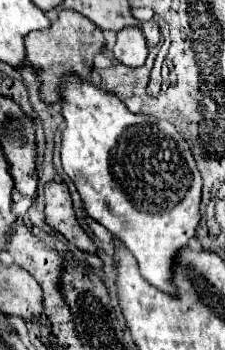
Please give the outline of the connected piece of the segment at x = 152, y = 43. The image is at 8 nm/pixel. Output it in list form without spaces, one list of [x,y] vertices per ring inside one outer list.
[[[146,21],[142,25],[142,31],[144,31],[144,37],[146,37],[146,45],[148,49],[154,49],[160,41],[160,31],[158,31],[158,25],[154,21]]]

